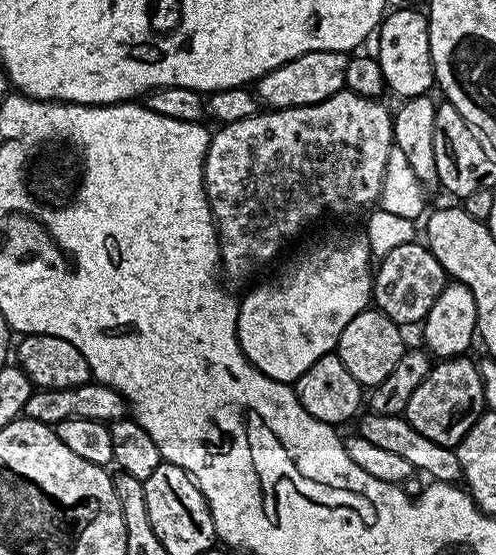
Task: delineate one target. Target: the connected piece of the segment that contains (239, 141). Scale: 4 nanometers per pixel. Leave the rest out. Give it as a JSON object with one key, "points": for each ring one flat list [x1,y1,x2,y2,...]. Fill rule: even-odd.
{"points":[[348,89,335,93,327,97,327,101,319,101,315,105,288,107,282,111,265,109,243,121,218,126,216,130,209,136,209,148,205,154,205,196,213,214,213,221,217,224,217,243,221,247,221,265,224,274,229,274,233,279,245,279,248,275,255,274,260,269,261,263,271,262,284,249,288,239,295,238,300,231,307,230,316,219,321,219,324,215,345,219,348,215,359,214,360,211,368,212,380,200,381,186,387,169,387,157,394,148,391,111,388,111,376,98,356,95]]}

